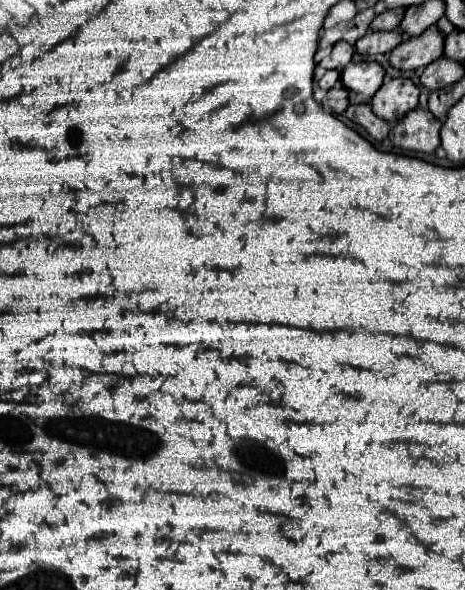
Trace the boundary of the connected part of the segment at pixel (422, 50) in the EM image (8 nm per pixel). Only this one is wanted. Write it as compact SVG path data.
M429 26L423 34L403 40L391 52L391 64L401 70L417 70L443 56L445 34L437 26Z

